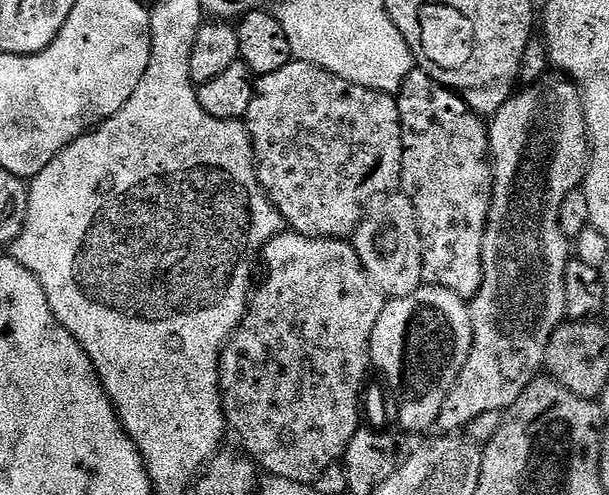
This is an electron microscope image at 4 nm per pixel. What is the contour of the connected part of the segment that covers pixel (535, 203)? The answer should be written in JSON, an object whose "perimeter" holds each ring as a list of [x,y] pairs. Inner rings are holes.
{"perimeter":[[[543,78],[535,81],[534,84],[523,87],[521,91],[510,97],[508,103],[501,108],[501,110],[493,116],[489,121],[488,131],[490,134],[490,154],[492,157],[492,171],[494,173],[494,194],[490,197],[490,217],[486,223],[486,233],[484,234],[484,250],[482,251],[482,261],[484,262],[484,278],[482,279],[482,285],[478,291],[478,295],[473,300],[469,301],[470,317],[472,318],[472,326],[474,327],[474,341],[472,342],[472,350],[470,351],[470,357],[468,362],[460,370],[460,374],[456,378],[456,382],[452,386],[452,390],[448,394],[448,398],[444,398],[444,407],[440,410],[440,418],[438,419],[437,427],[446,434],[458,434],[463,430],[469,429],[470,424],[476,418],[479,418],[480,414],[487,414],[489,411],[500,411],[505,413],[512,405],[520,398],[520,394],[524,394],[524,390],[531,384],[533,380],[543,371],[546,362],[546,347],[548,342],[552,338],[552,334],[559,328],[561,324],[567,319],[566,306],[565,306],[565,270],[566,265],[570,263],[572,259],[572,244],[565,233],[561,230],[560,224],[560,208],[564,204],[564,200],[568,194],[572,191],[576,191],[580,188],[580,185],[585,181],[586,169],[590,163],[590,141],[586,134],[586,119],[584,118],[584,110],[582,109],[582,96],[578,92],[578,87],[568,78],[558,78],[562,80],[549,80],[549,78]]]}

